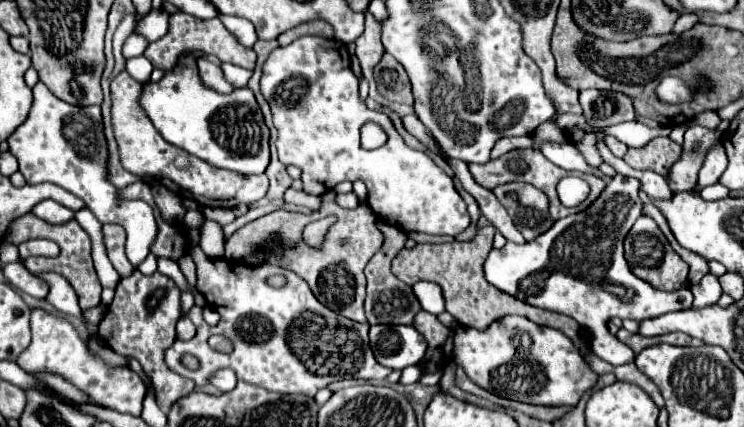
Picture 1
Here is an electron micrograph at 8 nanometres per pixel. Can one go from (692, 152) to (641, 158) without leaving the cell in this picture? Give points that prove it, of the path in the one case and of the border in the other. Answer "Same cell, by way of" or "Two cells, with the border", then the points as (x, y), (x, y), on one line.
Two cells, with the border (666, 175), (669, 174), (670, 168), (676, 163), (676, 160), (680, 159), (680, 156), (683, 152), (682, 145)

